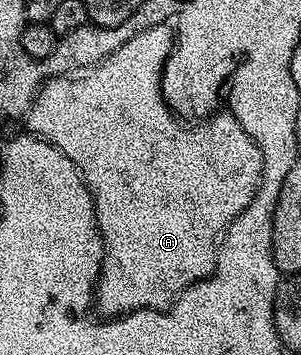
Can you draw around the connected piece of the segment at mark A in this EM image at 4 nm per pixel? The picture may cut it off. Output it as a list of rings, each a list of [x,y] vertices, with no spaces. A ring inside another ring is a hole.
[[[157,22],[153,28],[134,34],[134,38],[130,38],[130,42],[122,42],[122,46],[118,46],[118,50],[114,50],[114,54],[107,56],[102,63],[95,65],[87,74],[80,74],[84,76],[73,75],[69,78],[67,75],[60,74],[47,81],[33,98],[32,107],[28,109],[26,117],[26,123],[32,127],[29,129],[35,135],[47,140],[49,144],[55,144],[60,149],[60,153],[66,158],[70,158],[70,162],[74,162],[74,166],[80,169],[80,175],[84,177],[96,207],[96,226],[100,229],[104,242],[105,254],[102,271],[98,277],[104,283],[104,304],[108,304],[108,300],[110,300],[110,296],[106,298],[108,292],[112,292],[112,296],[122,294],[122,288],[116,288],[118,282],[130,282],[128,288],[124,286],[124,308],[128,313],[140,309],[163,313],[172,307],[176,299],[180,298],[180,292],[186,291],[191,284],[205,280],[213,274],[222,233],[236,219],[236,216],[242,214],[250,206],[252,199],[256,197],[264,164],[260,147],[250,138],[250,134],[246,134],[246,130],[242,130],[242,126],[234,119],[231,111],[220,110],[207,117],[206,122],[197,123],[195,126],[185,126],[174,115],[168,103],[164,101],[164,95],[160,92],[160,76],[164,72],[164,64],[168,60],[168,55],[172,52],[172,44],[176,41],[173,25],[164,23],[168,22]],[[178,264],[188,264],[188,272],[176,274]],[[144,282],[152,282],[152,292],[144,292],[146,290]]]

